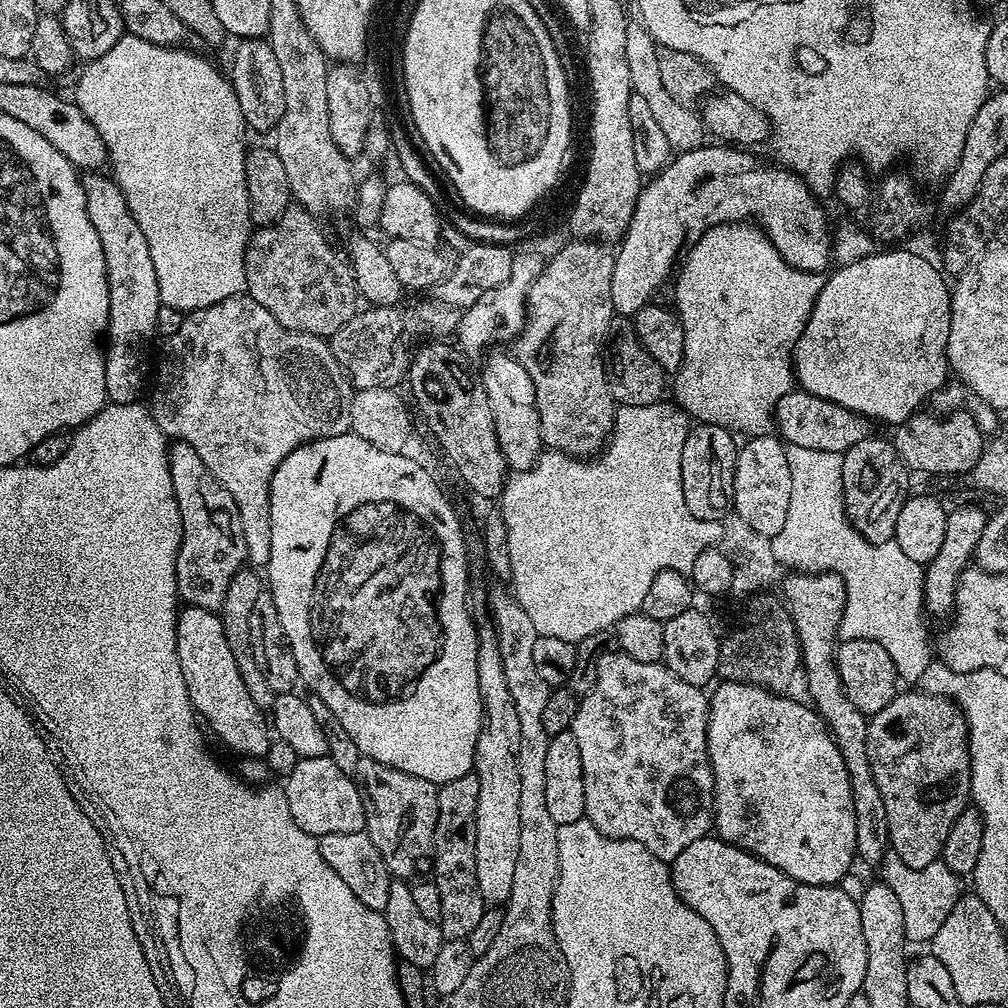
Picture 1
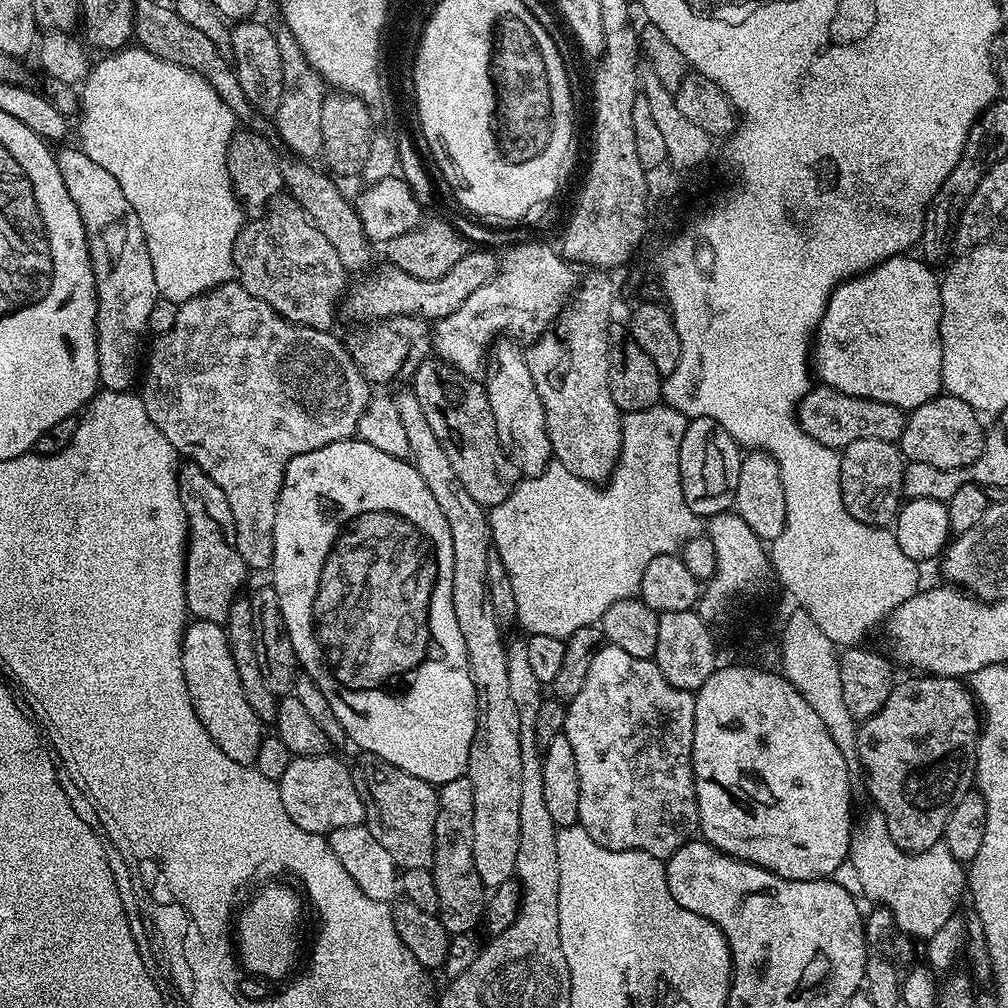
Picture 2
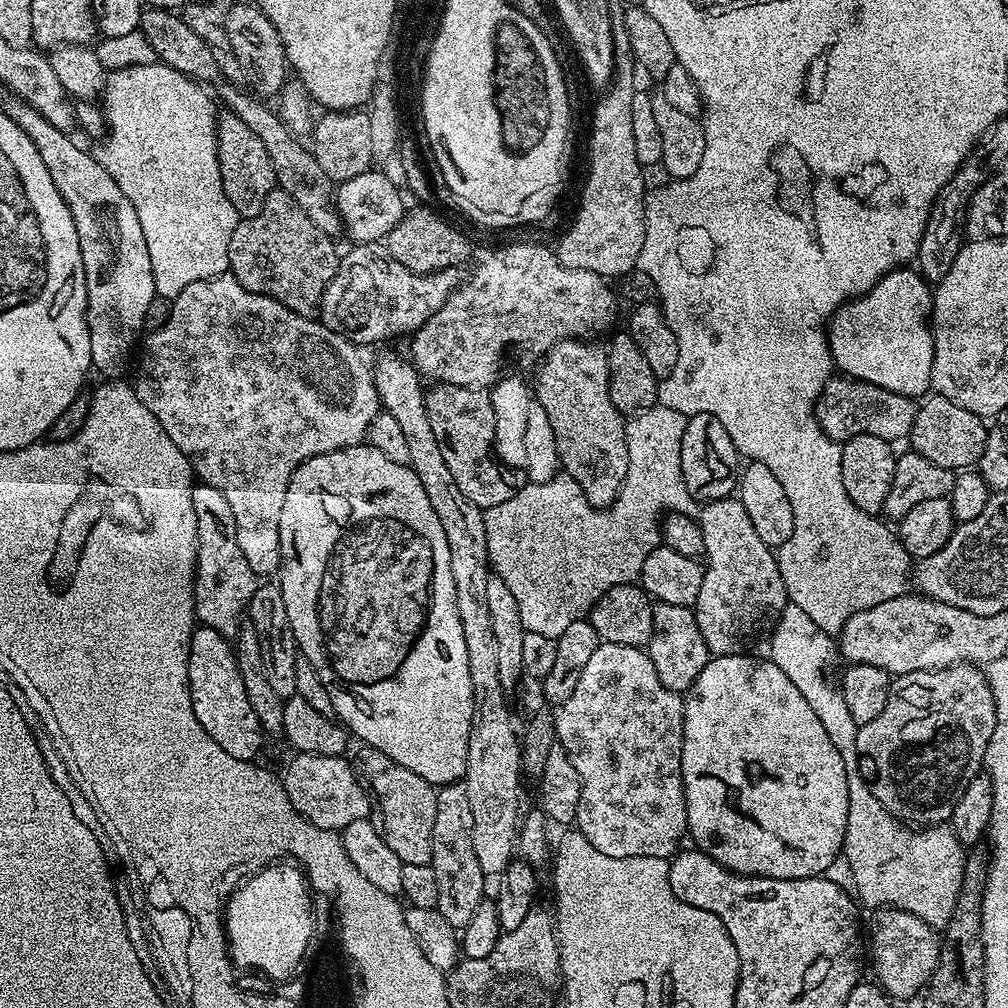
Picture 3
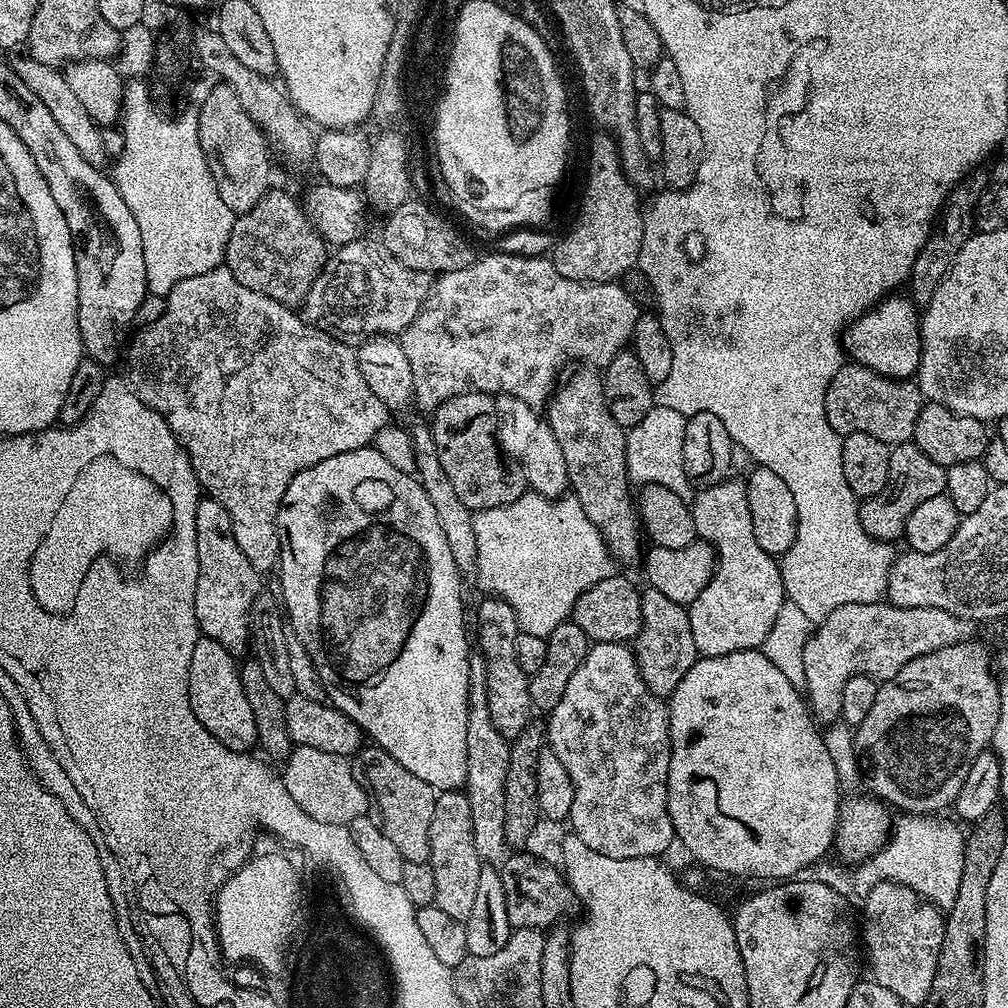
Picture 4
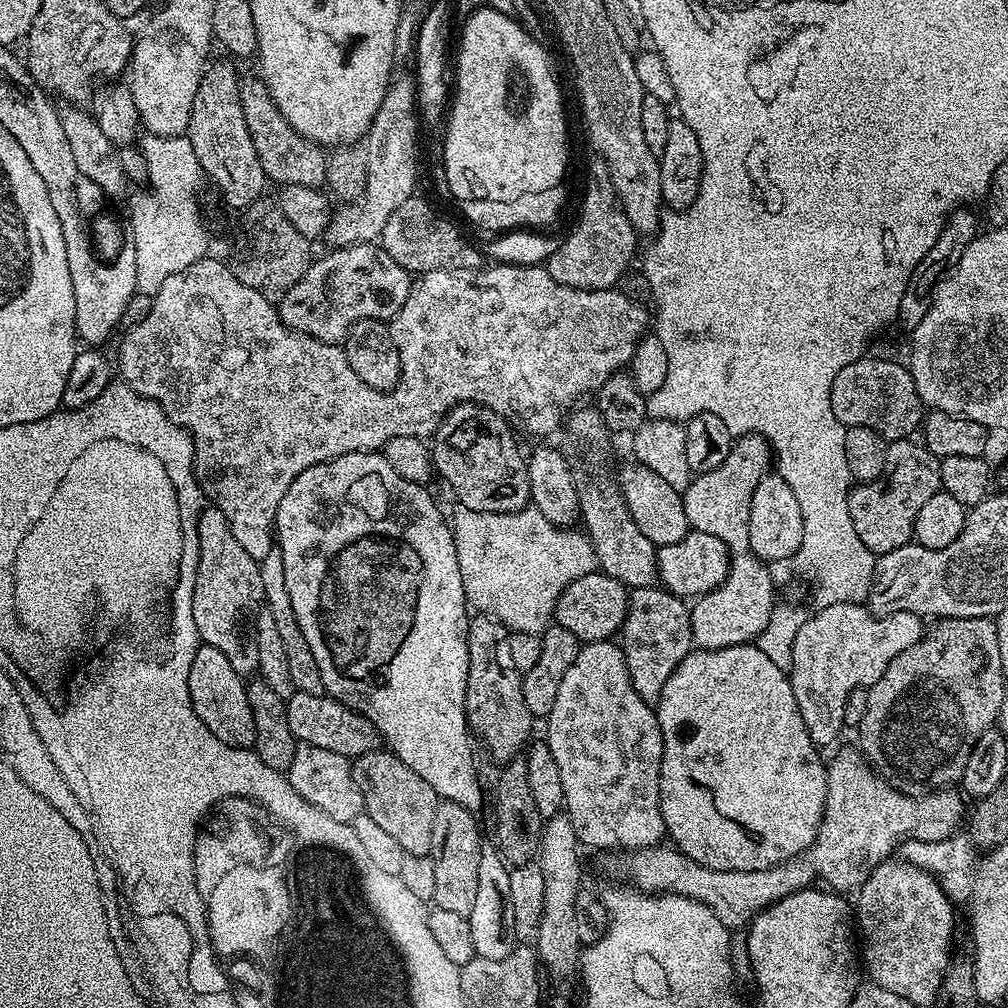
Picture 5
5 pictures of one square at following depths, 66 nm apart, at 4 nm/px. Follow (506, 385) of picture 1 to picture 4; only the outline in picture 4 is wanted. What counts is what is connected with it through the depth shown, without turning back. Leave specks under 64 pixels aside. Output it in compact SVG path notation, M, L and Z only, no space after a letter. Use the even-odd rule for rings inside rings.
M500 394L495 397L495 402L496 410L500 413L500 447L515 463L522 466L529 489L553 498L565 495L570 488L566 474L566 458L562 458L562 446L558 446L558 438L554 438L554 430L550 430L547 419L541 413L539 416L536 413L539 411L533 405L517 396Z

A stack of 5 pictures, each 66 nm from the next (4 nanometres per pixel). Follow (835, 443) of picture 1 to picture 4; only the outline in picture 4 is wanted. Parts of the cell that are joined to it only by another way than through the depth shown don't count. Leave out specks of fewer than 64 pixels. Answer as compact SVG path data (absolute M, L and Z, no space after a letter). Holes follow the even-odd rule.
M846 362L830 378L830 386L826 390L826 418L835 432L844 436L849 436L857 432L858 434L874 434L882 442L889 446L907 444L912 440L914 426L918 422L918 414L925 406L925 398L920 393L919 383L908 378L897 378L894 376L883 376L866 366L855 362Z

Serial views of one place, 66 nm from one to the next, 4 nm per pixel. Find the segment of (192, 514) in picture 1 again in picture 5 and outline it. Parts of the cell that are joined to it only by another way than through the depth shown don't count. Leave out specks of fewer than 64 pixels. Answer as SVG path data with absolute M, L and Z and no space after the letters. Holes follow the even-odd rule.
M214 506L201 507L198 518L198 570L194 578L194 626L201 641L230 661L239 676L252 678L258 672L256 615L264 604L262 574L257 560L234 539L226 514Z

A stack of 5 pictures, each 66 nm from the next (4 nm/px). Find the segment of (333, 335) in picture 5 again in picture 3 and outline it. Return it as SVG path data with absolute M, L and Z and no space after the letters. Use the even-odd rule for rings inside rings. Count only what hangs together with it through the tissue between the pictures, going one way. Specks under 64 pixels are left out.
M383 243L358 244L339 257L334 278L320 296L318 319L357 346L376 344L391 336L407 337L438 314L455 288L462 283L461 269L414 273L388 253Z

